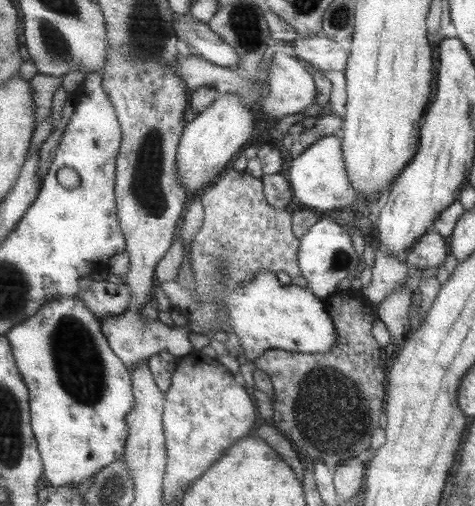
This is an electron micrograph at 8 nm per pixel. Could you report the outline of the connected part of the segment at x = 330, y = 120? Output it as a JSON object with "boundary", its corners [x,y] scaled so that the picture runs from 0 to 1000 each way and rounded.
{"boundary":[[[676,223],[672,243],[659,255],[646,255],[634,271],[625,271],[625,287],[613,294],[608,314],[629,314],[651,291],[667,287],[667,279],[676,279],[680,271],[697,271],[709,267],[714,259],[726,255],[726,231],[714,231],[705,223]]]}

